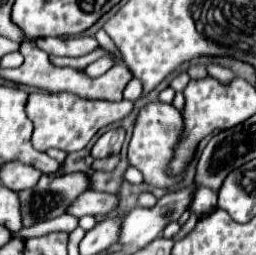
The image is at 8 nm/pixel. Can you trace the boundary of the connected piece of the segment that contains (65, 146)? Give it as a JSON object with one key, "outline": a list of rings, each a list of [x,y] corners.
{"outline":[[[36,91],[28,96],[26,114],[33,123],[33,146],[41,152],[49,148],[59,148],[65,152],[77,152],[87,146],[87,142],[105,126],[123,120],[133,108],[133,102],[107,102],[107,100],[81,100],[65,92],[49,93]]]}

